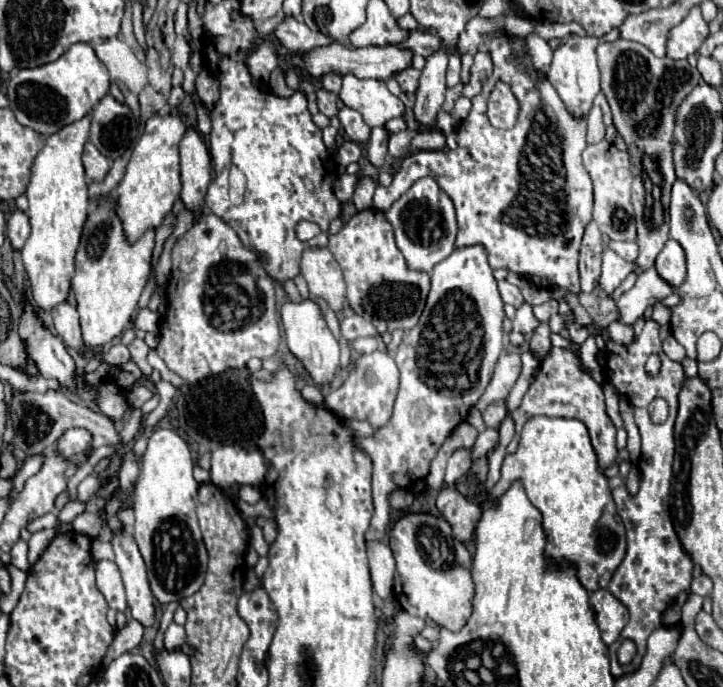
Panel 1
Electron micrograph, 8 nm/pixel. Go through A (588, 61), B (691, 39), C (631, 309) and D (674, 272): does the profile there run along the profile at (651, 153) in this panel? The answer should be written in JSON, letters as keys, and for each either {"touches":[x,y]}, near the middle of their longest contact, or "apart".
{"A":{"touches":[597,62]},"B":{"touches":[675,59]},"C":{"touches":[645,269]},"D":{"touches":[658,253]}}

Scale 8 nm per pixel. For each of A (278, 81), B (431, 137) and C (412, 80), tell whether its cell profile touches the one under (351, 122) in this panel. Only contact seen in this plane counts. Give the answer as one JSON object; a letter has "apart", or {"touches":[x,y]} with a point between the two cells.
{"A":"apart","B":"apart","C":"apart"}

